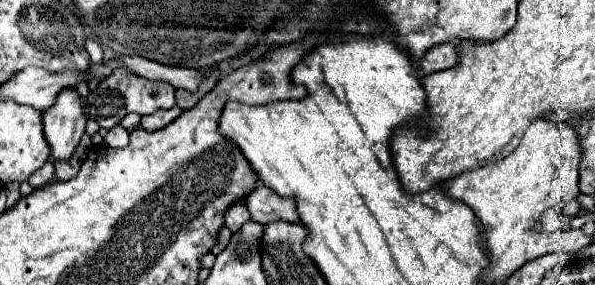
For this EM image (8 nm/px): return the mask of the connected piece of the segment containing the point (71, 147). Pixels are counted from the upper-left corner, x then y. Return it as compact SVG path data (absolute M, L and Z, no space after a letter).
M63 89L57 103L43 111L43 135L51 149L51 161L71 159L85 133L81 97L75 89Z

